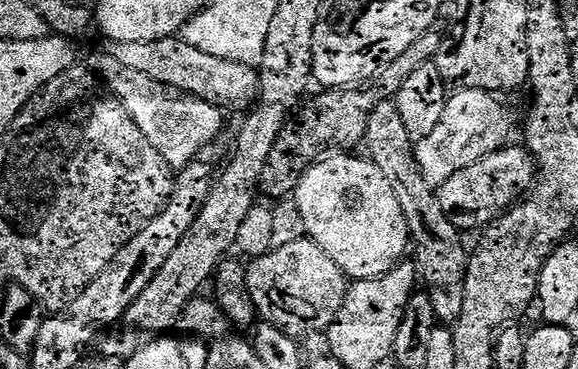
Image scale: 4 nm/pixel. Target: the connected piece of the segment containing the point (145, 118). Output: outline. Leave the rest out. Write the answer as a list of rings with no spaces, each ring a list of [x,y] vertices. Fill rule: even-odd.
[[[108,54],[96,57],[92,68],[101,79],[102,76],[106,79],[104,84],[110,95],[122,103],[124,110],[128,110],[132,122],[140,126],[140,134],[144,134],[144,138],[156,146],[160,158],[171,169],[181,170],[193,164],[221,134],[224,112],[216,105],[176,90],[164,82],[156,82],[156,78],[148,78],[148,74],[132,70],[132,66],[120,66],[120,62]]]

